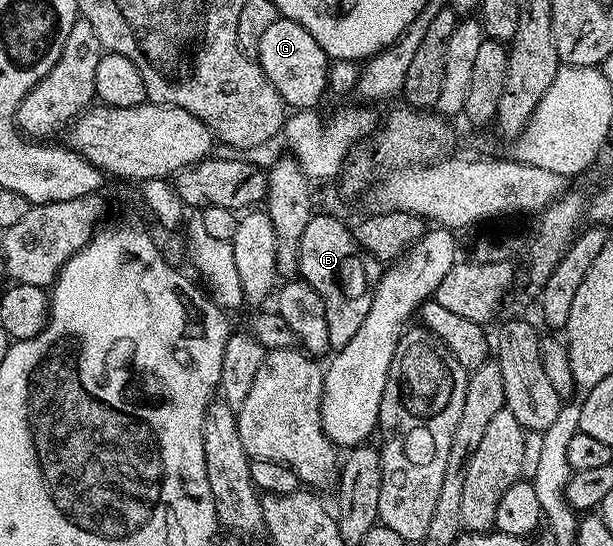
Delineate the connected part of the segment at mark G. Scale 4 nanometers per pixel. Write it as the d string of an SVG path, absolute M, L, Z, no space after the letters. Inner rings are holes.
M282 17L273 21L272 27L261 36L261 49L257 62L288 108L318 108L323 94L328 94L329 60L325 49L321 49L321 45L313 41L313 33L297 25L297 21Z

